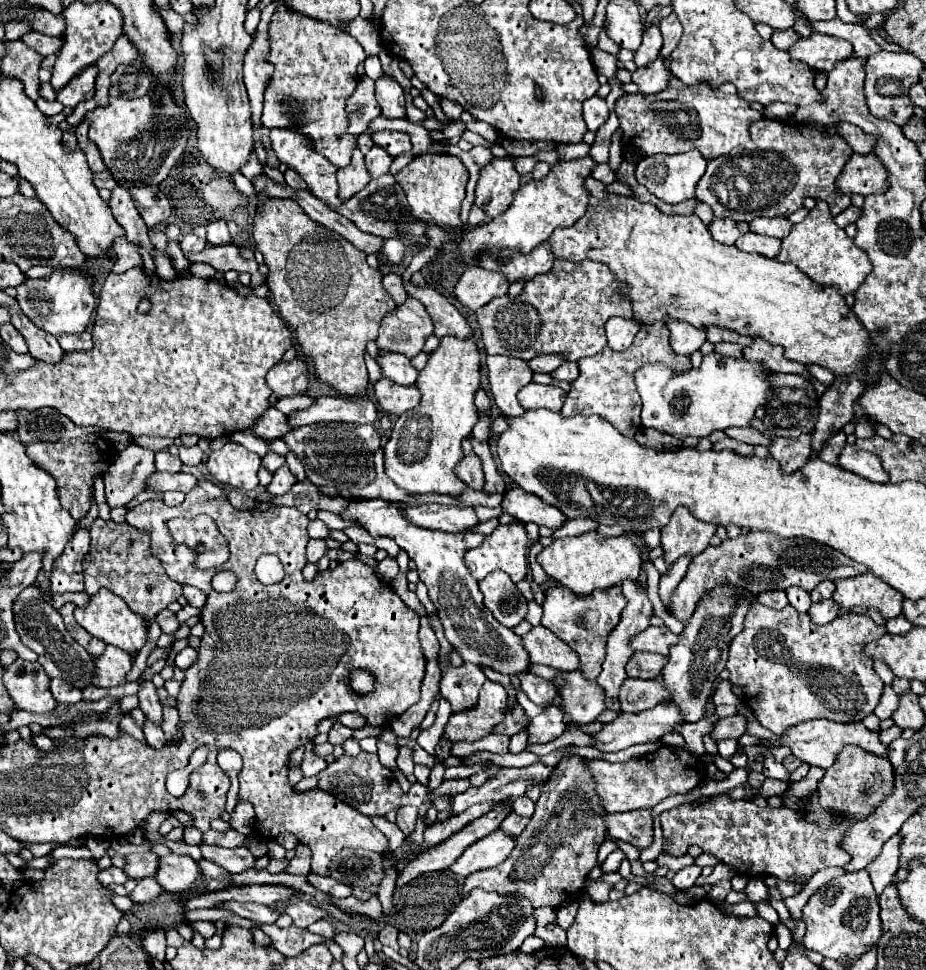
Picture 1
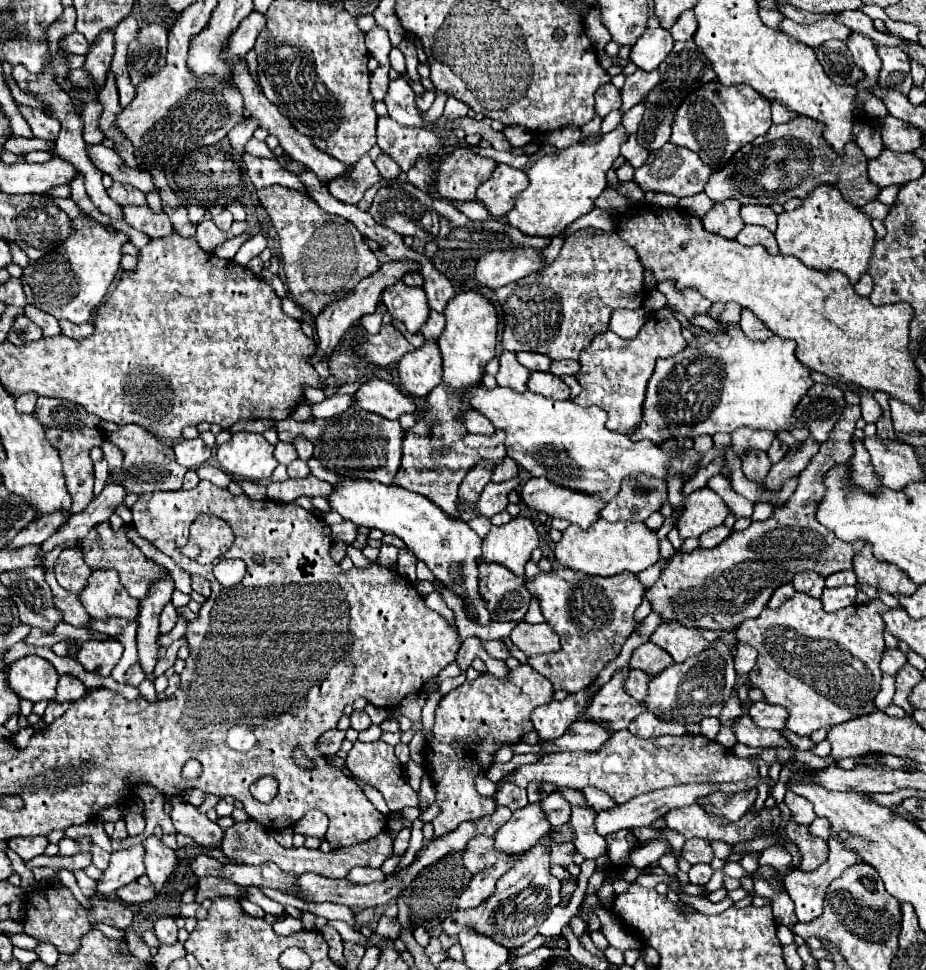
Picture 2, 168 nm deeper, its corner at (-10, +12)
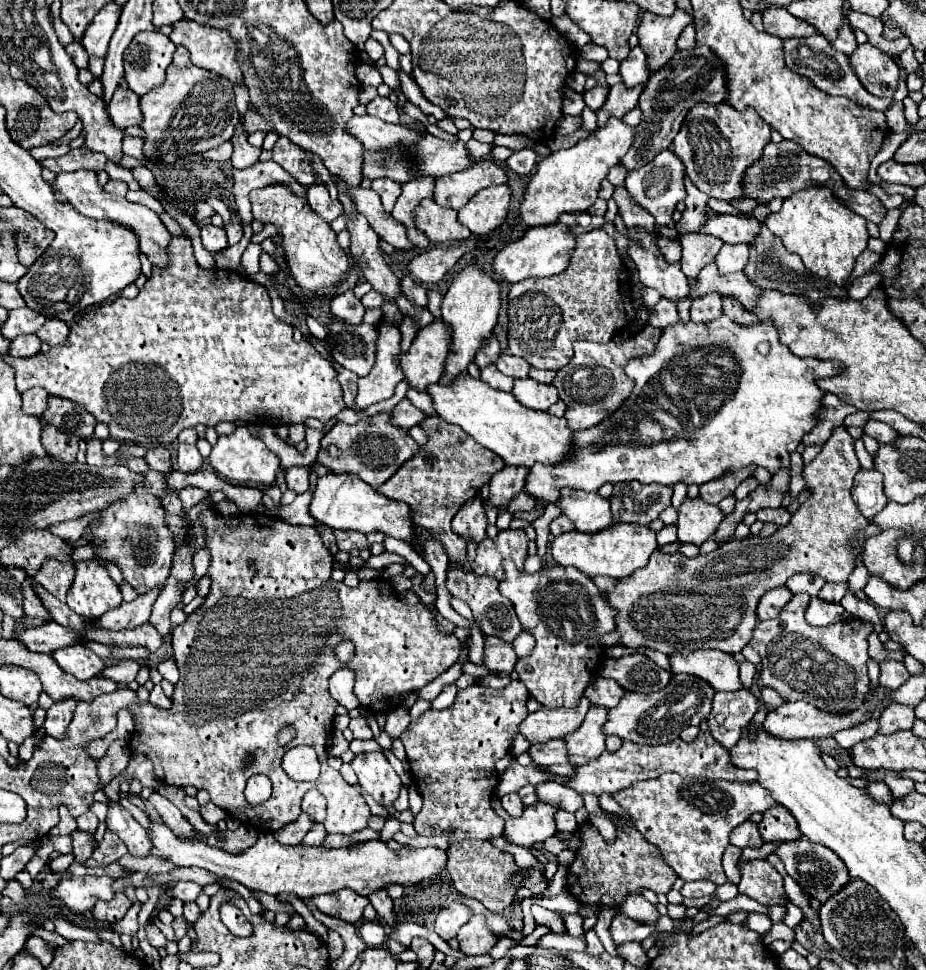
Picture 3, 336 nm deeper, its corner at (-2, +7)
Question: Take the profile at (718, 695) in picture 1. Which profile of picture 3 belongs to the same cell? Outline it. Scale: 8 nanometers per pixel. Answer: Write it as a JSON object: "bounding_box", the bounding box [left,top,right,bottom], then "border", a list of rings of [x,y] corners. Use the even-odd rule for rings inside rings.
{"bounding_box":[762,687,784,709],"border":[[[766,687],[766,689],[762,689],[762,703],[768,707],[768,709],[776,709],[776,707],[780,707],[780,705],[784,705],[784,697],[778,693],[778,691],[774,691],[774,689],[770,689],[770,687]]]}

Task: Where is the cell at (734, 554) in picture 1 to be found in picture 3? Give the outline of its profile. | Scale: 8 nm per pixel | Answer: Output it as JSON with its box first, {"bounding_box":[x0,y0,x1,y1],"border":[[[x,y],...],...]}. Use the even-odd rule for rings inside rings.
{"bounding_box":[606,427,868,655],"border":[[[838,427],[838,431],[834,431],[834,435],[826,441],[826,445],[822,447],[822,451],[804,467],[804,479],[806,479],[806,487],[812,489],[812,497],[792,515],[792,521],[786,525],[786,527],[780,527],[772,537],[756,537],[756,535],[750,535],[750,537],[744,537],[744,539],[734,539],[734,541],[728,541],[724,545],[720,545],[716,551],[708,553],[708,555],[698,555],[696,559],[688,559],[684,557],[682,553],[662,553],[662,551],[654,551],[654,555],[650,557],[650,563],[638,571],[634,571],[634,575],[630,577],[624,577],[622,581],[616,583],[614,589],[606,591],[606,597],[608,597],[608,603],[618,611],[614,621],[616,621],[616,631],[620,635],[620,641],[618,645],[622,647],[628,647],[628,649],[640,649],[640,647],[648,647],[648,649],[654,649],[654,651],[660,651],[664,655],[674,655],[676,651],[682,651],[682,649],[688,649],[688,651],[696,651],[696,649],[718,649],[718,651],[724,651],[724,653],[740,653],[752,639],[752,631],[758,623],[758,617],[756,617],[756,605],[758,605],[758,599],[774,589],[774,587],[782,587],[794,573],[816,573],[820,577],[824,577],[826,581],[848,581],[848,575],[852,573],[854,569],[854,559],[856,559],[856,549],[852,547],[852,537],[864,529],[868,525],[868,519],[858,511],[856,503],[852,501],[850,497],[850,489],[854,485],[854,475],[860,471],[860,463],[858,463],[858,457],[854,453],[854,441],[852,437],[848,435],[846,427]]]}

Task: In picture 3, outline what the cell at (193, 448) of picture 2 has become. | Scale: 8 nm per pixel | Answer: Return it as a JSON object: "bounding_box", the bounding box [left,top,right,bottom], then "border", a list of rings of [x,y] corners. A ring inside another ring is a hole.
{"bounding_box":[176,443,202,473],"border":[[[182,443],[178,447],[178,459],[176,459],[176,467],[184,473],[196,473],[202,467],[202,455],[198,453],[196,445],[186,445]]]}

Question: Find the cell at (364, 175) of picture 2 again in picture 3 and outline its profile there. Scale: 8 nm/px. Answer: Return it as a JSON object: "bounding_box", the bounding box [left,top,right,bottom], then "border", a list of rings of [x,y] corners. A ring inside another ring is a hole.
{"bounding_box":[306,185,342,223],"border":[[[322,185],[308,187],[306,201],[308,201],[310,209],[314,213],[318,213],[326,223],[332,223],[342,213],[342,205],[338,201],[332,201],[330,197],[326,197],[326,187],[322,187]]]}

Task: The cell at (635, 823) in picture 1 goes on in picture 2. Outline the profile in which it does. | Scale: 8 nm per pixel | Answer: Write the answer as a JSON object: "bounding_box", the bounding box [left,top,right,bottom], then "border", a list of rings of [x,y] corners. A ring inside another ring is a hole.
{"bounding_box":[584,788,618,812],"border":[[[586,788],[586,790],[584,790],[584,796],[586,796],[588,804],[590,804],[596,812],[600,812],[600,810],[610,810],[610,808],[618,806],[606,792],[602,792],[602,790],[598,790],[598,788]]]}

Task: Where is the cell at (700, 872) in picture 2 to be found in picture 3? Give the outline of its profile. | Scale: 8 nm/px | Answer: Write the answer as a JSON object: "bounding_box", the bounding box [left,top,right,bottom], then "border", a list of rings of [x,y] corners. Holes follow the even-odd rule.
{"bounding_box":[682,881,716,899],"border":[[[692,881],[692,883],[684,883],[682,887],[682,895],[684,897],[690,897],[690,899],[698,899],[698,897],[704,897],[704,895],[712,895],[716,889],[714,883],[710,881]]]}

